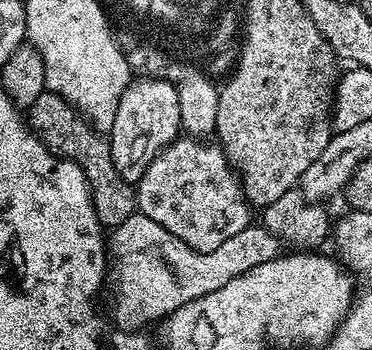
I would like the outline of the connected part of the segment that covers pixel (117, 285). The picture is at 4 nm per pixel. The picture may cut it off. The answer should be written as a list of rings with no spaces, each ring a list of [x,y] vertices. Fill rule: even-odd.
[[[134,213],[109,234],[109,290],[115,297],[115,318],[118,329],[135,332],[146,322],[158,323],[172,314],[181,304],[209,296],[217,288],[225,288],[229,280],[245,276],[249,268],[265,264],[280,257],[281,243],[262,224],[252,224],[237,236],[229,236],[225,244],[213,248],[213,252],[201,252],[189,248],[177,236],[165,232],[157,220]]]

